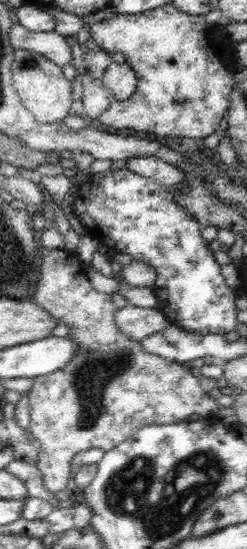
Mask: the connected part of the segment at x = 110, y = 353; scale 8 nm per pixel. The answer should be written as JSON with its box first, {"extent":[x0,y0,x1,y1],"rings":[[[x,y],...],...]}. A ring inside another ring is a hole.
{"extent":[28,245,222,493],"rings":[[[40,245],[40,275],[31,298],[57,322],[66,324],[70,330],[69,339],[77,344],[77,351],[68,364],[60,370],[33,379],[29,393],[31,421],[28,432],[39,445],[39,460],[36,465],[40,469],[46,490],[59,493],[69,488],[73,481],[70,462],[80,451],[102,449],[107,453],[144,426],[177,423],[188,419],[192,414],[199,414],[200,417],[215,416],[221,409],[222,406],[216,399],[203,390],[200,379],[192,375],[190,368],[148,353],[140,341],[130,339],[116,327],[114,316],[118,307],[114,305],[112,295],[100,293],[92,287],[83,262],[76,252],[50,250]]]}

